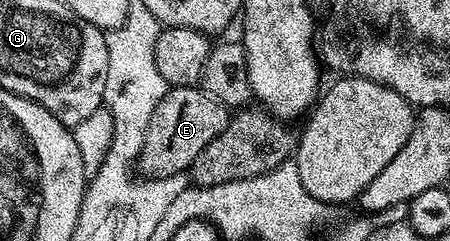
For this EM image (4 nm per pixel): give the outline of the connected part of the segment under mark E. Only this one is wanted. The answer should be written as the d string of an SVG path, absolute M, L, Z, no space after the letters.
M169 87L168 93L162 98L162 102L158 102L150 118L150 126L146 130L140 151L139 171L141 168L145 177L158 180L187 173L194 158L198 158L198 154L202 154L202 150L206 150L206 146L210 146L210 142L218 138L229 119L229 109L209 92L205 92L203 87Z

